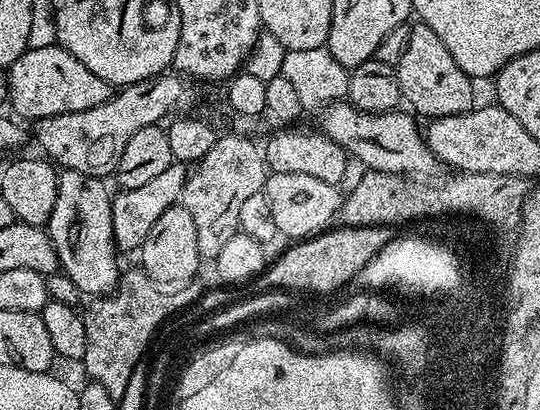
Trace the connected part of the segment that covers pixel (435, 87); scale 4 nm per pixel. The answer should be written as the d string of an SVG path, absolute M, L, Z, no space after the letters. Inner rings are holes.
M419 21L411 24L410 41L406 41L406 50L396 62L395 69L401 100L405 104L409 103L407 106L417 116L425 115L425 120L461 115L473 110L477 102L476 91L472 88L474 86L472 76L461 69L458 61L454 61L454 57L450 57L450 49L442 45L438 33L434 33L430 25Z

